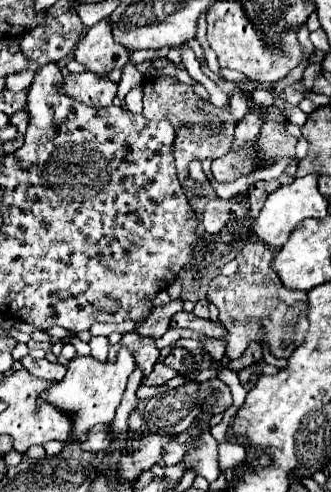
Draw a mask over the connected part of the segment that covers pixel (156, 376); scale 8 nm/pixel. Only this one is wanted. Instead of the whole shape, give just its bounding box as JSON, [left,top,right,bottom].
[144,363,172,387]

